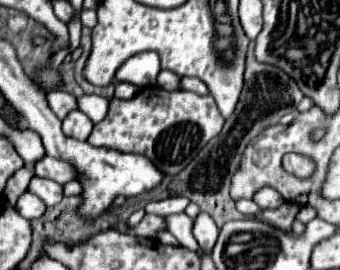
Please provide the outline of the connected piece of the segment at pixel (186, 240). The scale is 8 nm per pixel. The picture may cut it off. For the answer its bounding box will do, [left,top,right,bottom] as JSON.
[167,213,199,251]

